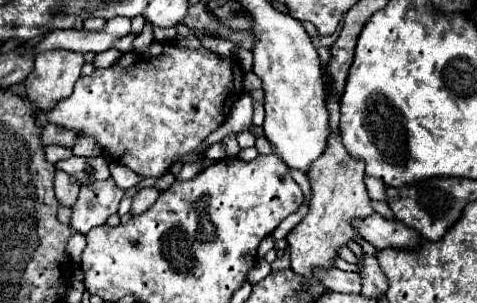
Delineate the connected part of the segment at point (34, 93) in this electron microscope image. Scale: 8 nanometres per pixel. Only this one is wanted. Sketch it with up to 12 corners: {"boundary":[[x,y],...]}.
{"boundary":[[45,51],[25,79],[41,113],[69,97],[83,55]]}

